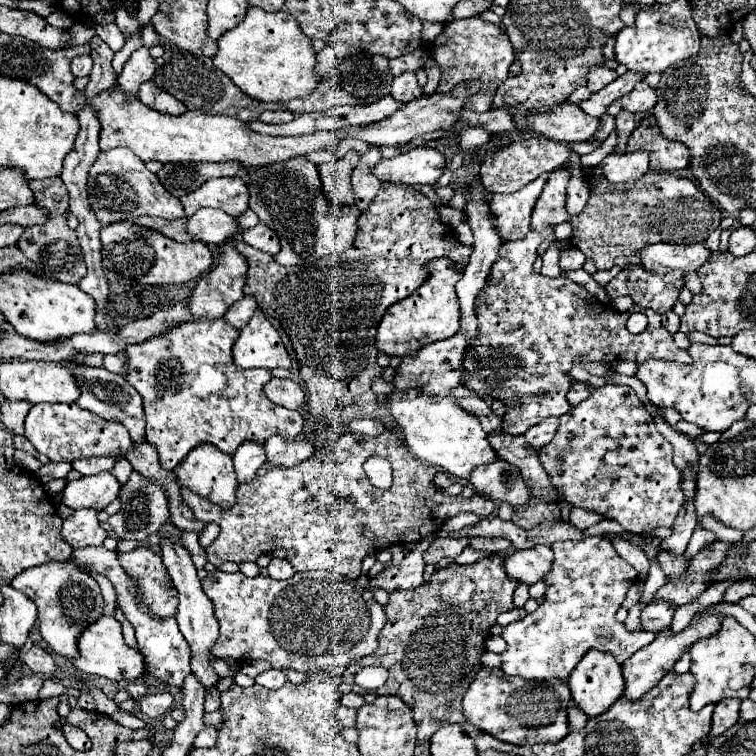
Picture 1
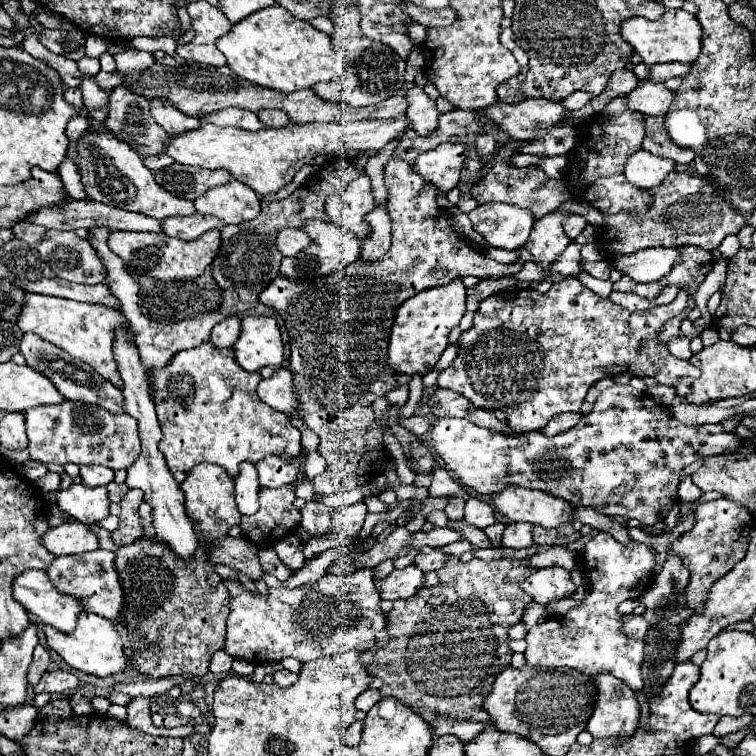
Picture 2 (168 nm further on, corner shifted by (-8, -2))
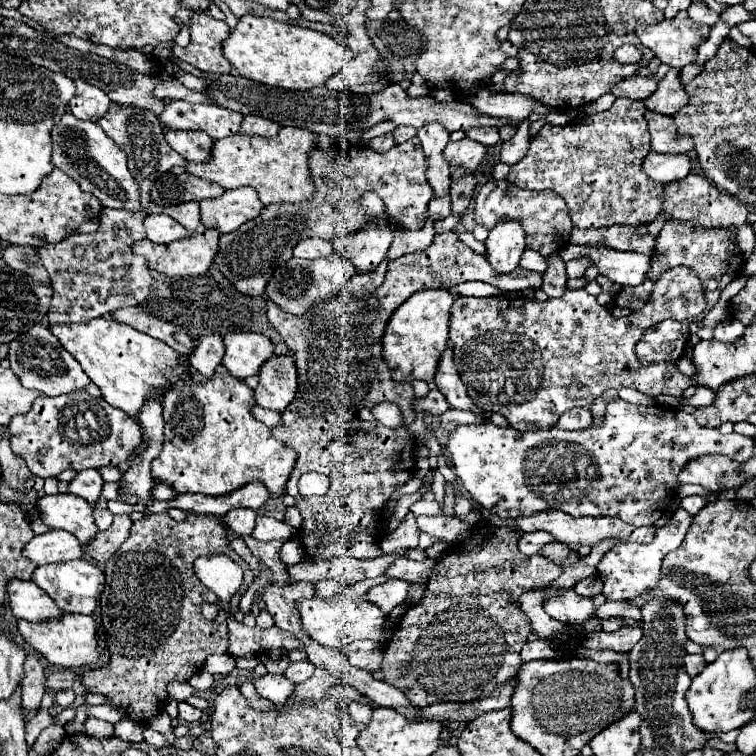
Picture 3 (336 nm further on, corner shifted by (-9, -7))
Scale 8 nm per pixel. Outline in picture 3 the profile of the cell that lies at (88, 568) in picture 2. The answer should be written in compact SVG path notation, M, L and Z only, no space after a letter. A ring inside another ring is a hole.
M78 559L78 561L64 561L64 563L36 567L36 571L32 573L32 581L40 589L44 589L64 613L92 615L92 611L96 609L96 603L98 603L98 595L102 593L104 573L100 571L98 565Z

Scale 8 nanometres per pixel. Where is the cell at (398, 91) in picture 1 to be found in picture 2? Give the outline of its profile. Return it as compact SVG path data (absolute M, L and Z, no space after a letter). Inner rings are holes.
M413 84L413 88L409 88L407 92L407 118L413 122L413 130L421 136L433 132L433 128L437 128L437 116L439 110L435 108L435 100L431 100L425 92L423 86Z

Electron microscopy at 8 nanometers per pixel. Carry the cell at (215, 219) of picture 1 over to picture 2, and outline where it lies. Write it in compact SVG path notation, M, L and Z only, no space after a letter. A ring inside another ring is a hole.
M193 214L185 218L167 218L161 224L167 236L179 238L179 240L195 240L209 230L221 230L225 226L221 218L201 216L201 214Z

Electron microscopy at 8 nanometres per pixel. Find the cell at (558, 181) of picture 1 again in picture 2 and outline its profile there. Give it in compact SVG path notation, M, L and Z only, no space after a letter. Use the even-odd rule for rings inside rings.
M567 200L565 206L561 206L559 210L539 218L525 248L543 270L565 250L567 234L563 230L563 222L573 214L587 218L587 222L593 226L601 226L601 212L589 204L581 204L579 200Z

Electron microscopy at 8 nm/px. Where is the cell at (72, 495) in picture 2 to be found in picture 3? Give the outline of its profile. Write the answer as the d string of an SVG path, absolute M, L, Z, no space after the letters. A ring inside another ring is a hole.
M70 493L44 495L36 501L40 521L50 529L70 531L82 545L98 533L92 517L92 505Z

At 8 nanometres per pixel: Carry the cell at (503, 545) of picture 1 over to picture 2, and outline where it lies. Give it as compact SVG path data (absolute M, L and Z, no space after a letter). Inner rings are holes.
M509 524L503 532L503 538L501 538L501 546L513 548L513 550L527 548L531 544L533 544L533 540L531 540L531 526L529 524Z

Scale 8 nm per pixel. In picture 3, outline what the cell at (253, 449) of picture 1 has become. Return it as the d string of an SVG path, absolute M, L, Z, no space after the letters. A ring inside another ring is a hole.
M238 509L238 511L228 511L224 519L226 519L226 525L230 531L238 533L240 537L246 537L246 535L252 535L252 531L254 531L256 513L250 509Z

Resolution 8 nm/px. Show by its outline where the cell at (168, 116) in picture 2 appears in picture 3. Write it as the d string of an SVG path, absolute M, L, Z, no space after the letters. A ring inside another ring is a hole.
M164 131L168 145L190 163L206 163L212 153L212 139L200 131Z

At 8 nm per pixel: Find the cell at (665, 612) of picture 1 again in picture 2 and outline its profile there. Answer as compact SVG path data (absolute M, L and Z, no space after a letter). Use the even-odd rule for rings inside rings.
M633 616L629 622L625 622L625 634L631 638L645 638L649 632L649 622L643 616Z

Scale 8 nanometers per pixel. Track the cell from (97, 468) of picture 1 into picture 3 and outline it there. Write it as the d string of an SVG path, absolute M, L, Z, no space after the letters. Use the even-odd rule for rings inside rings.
M84 469L84 471L78 471L76 477L70 481L68 493L76 495L76 497L82 497L90 505L94 505L100 497L102 485L104 485L104 481L102 481L102 477L96 469Z

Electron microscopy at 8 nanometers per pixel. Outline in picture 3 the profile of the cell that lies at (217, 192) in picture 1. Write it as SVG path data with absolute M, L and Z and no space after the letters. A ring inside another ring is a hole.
M252 187L228 189L216 199L200 201L202 225L206 229L214 227L220 233L232 233L246 221L254 219L262 211L258 193Z

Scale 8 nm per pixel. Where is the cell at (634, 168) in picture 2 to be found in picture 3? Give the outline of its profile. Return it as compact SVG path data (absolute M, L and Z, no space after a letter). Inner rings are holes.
M648 153L648 157L642 163L642 169L646 169L646 175L650 175L654 181L670 183L686 177L692 171L690 155L686 153Z

